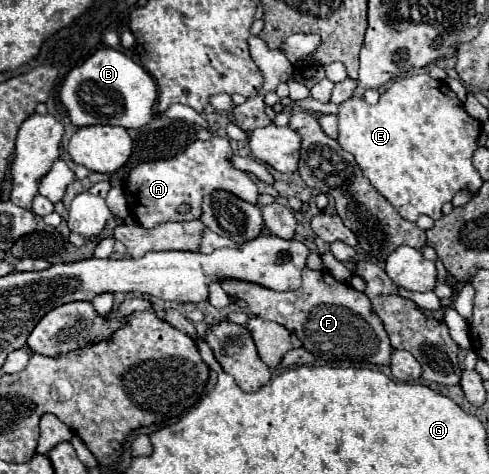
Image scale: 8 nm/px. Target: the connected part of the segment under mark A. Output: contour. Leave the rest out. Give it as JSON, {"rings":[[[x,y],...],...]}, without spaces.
{"rings":[[[220,136],[204,142],[196,140],[184,150],[184,154],[178,154],[170,160],[136,164],[128,172],[124,184],[130,214],[142,228],[156,228],[164,222],[198,220],[202,216],[202,198],[216,190],[232,192],[250,204],[258,204],[260,196],[256,182],[246,172],[232,166],[232,146],[228,138]]]}

